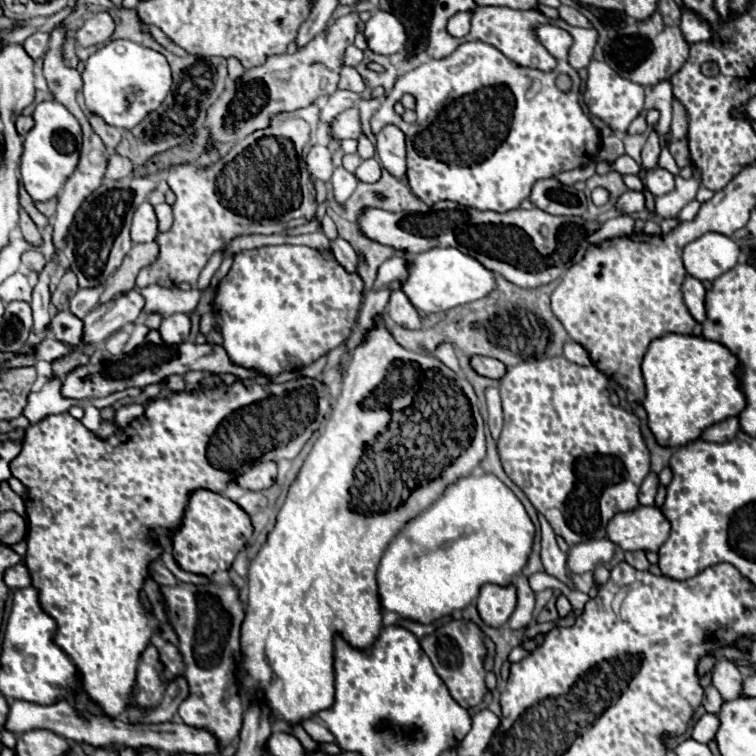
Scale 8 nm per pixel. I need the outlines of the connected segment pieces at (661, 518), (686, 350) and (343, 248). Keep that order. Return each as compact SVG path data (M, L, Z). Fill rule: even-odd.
M656 504L638 506L636 512L614 516L612 524L608 524L608 538L616 542L622 550L656 552L660 544L664 544L668 534L670 522Z
M672 334L654 340L644 356L642 372L646 382L644 408L658 444L682 446L696 440L706 426L738 416L746 408L738 368L740 360L734 352L702 336Z
M336 238L336 240L332 242L332 252L334 252L334 256L336 256L338 264L340 264L346 272L350 272L350 274L354 274L354 272L356 272L356 266L358 266L358 256L356 256L354 248L352 248L346 240Z

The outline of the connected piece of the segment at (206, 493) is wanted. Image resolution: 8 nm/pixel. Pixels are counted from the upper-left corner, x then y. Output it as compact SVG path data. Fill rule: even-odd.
M194 490L190 494L190 504L186 508L182 528L172 536L172 550L176 562L182 570L214 576L218 570L230 570L238 552L246 550L244 526L250 524L250 516L230 498L210 492L210 490Z

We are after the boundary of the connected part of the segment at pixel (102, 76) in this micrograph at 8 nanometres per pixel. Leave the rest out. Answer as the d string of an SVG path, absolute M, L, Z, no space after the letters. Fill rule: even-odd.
M112 40L98 48L86 62L82 72L82 94L86 110L102 116L116 128L134 128L148 112L154 112L172 86L170 66L160 52L140 46L132 40Z

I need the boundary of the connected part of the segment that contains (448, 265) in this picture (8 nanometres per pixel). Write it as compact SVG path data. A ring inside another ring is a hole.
M432 248L410 260L410 276L402 290L410 302L424 312L446 312L458 304L468 304L486 298L496 288L496 272L482 266L476 258L458 248Z

